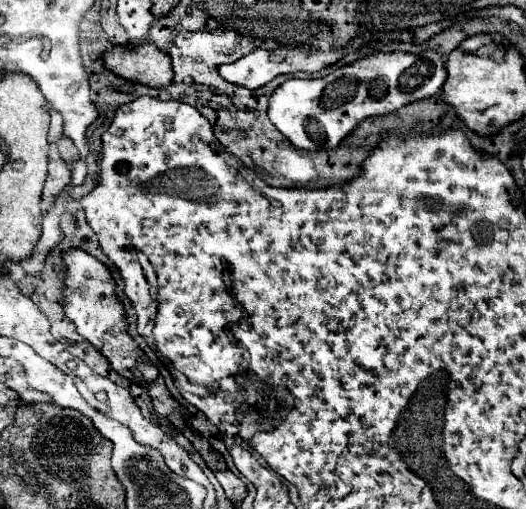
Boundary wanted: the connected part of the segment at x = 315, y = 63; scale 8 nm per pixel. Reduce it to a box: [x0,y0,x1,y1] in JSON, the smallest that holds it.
[220,49,340,89]

